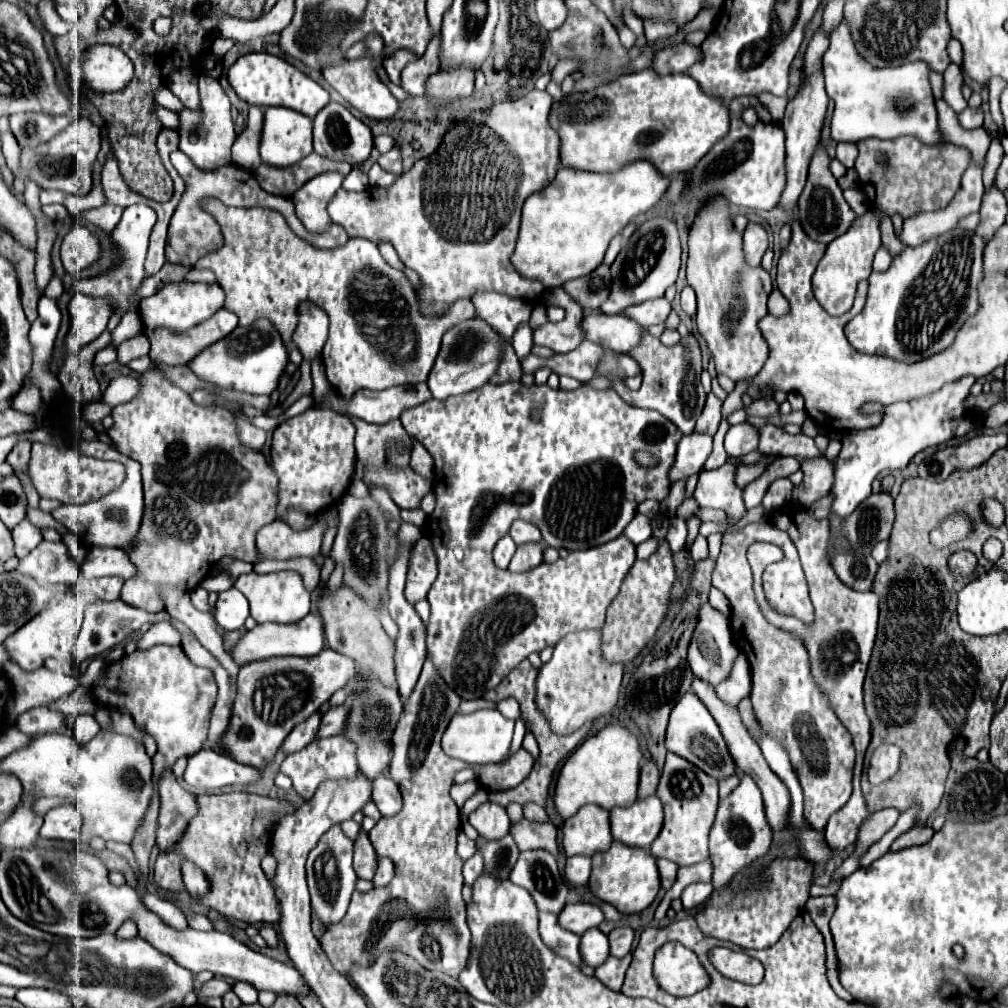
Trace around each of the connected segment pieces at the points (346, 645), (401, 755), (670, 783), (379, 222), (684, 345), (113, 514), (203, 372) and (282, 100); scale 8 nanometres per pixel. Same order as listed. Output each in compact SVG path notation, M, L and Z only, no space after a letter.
M320 582L320 596L318 596L318 610L326 622L326 638L332 650L352 656L356 660L358 666L362 668L372 668L384 684L394 686L396 688L396 678L394 678L394 644L388 638L388 634L384 632L376 610L362 598L356 596L356 592L352 592L352 588L346 588L346 584L342 584L338 590L330 590L328 582Z
M428 656L418 678L418 684L404 704L404 714L394 732L394 756L390 762L390 778L398 784L404 798L404 806L396 816L378 820L378 824L368 834L376 852L388 856L394 862L396 876L386 888L374 888L368 894L364 894L364 900L358 900L358 892L354 892L346 916L338 924L328 926L320 938L320 944L324 944L322 948L328 960L342 974L348 974L354 962L366 966L372 964L372 960L386 948L396 948L416 958L424 968L440 970L454 978L466 966L470 954L470 930L466 924L466 904L462 900L462 860L456 856L456 836L460 832L462 822L460 809L450 798L448 790L452 786L452 776L462 768L470 768L470 764L446 756L440 746L440 738L446 726L450 724L452 716L458 712L458 706L460 696L452 688L448 688L448 684L444 684L444 678L436 672L436 666Z
M668 754L656 796L664 804L666 818L664 818L662 832L650 846L652 856L672 860L678 866L690 866L706 860L708 834L718 808L718 782L706 772L702 772L700 768L696 768L694 764L690 764L688 760L676 754Z
M532 90L526 98L510 100L510 102L504 102L504 104L496 104L488 114L470 114L466 120L458 122L444 136L442 146L438 148L436 154L432 154L432 156L428 156L424 160L418 160L412 166L412 170L404 172L390 188L368 188L364 192L348 192L348 190L340 188L334 194L334 198L330 200L330 206L328 206L330 220L334 224L344 226L344 230L348 232L350 238L362 236L362 238L374 240L376 244L382 242L382 240L388 240L396 248L398 258L404 262L404 266L412 268L420 276L420 286L416 288L416 298L420 302L420 312L424 312L424 316L428 316L428 318L442 316L456 300L462 300L462 298L470 300L476 292L492 292L494 290L494 292L500 292L500 294L506 294L506 296L512 296L512 298L526 298L530 302L538 300L540 292L546 294L546 286L542 282L536 282L536 280L530 280L530 278L524 278L522 274L518 274L518 270L510 262L510 256L514 254L514 246L516 246L516 238L518 238L518 230L520 230L520 214L522 214L524 200L528 196L532 196L534 192L540 192L542 188L546 188L552 182L552 178L556 176L556 170L560 166L560 138L558 138L558 132L554 132L554 128L550 128L550 124L548 124L550 108L552 108L552 98L548 96L548 92Z
M644 332L644 338L640 342L640 346L636 346L630 352L644 374L642 386L640 390L630 390L622 384L620 378L610 376L610 380L614 380L614 390L632 406L638 408L652 408L656 412L660 412L662 416L666 416L670 422L676 424L676 428L682 434L692 434L696 418L702 414L704 402L706 402L706 392L700 384L700 372L702 372L702 356L700 356L700 348L698 342L694 340L694 336L688 336L684 340L680 340L680 344L676 344L674 348L666 348L658 338L650 336L648 332Z
M82 440L80 450L86 456L116 460L126 466L126 478L116 490L104 494L100 500L92 500L92 502L80 506L80 522L86 528L86 540L90 546L96 546L96 548L120 548L124 554L132 554L132 548L136 548L136 532L140 530L142 514L144 514L144 492L142 492L140 464L136 460L116 452L114 448L110 448L108 444L104 444L100 440L92 440L92 442Z
M260 318L250 326L238 326L236 330L232 330L230 336L202 350L200 356L196 356L188 364L188 368L198 378L218 384L222 388L270 396L278 388L286 364L288 364L288 348L284 340L280 340L280 332L276 332L276 326L270 320Z
M252 52L252 54L240 56L228 70L228 82L238 94L238 98L248 104L288 106L310 118L314 118L330 102L328 92L318 82L314 82L308 74L304 74L284 58L266 54L266 52Z

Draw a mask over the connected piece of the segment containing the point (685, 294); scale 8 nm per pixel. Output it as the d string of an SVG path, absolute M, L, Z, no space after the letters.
M686 286L680 294L680 302L682 302L682 310L688 314L688 316L694 316L696 314L696 294L690 286Z

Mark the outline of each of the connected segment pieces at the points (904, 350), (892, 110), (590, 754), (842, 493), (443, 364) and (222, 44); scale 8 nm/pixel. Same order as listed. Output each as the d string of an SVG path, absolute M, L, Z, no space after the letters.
M950 230L918 248L908 246L884 274L872 272L868 278L866 306L846 324L848 342L858 352L892 356L904 364L942 352L952 344L958 328L978 310L978 284L984 274L982 254L980 236L964 230Z
M846 22L832 32L830 45L824 53L824 81L828 96L836 102L834 116L830 122L832 138L836 142L860 142L864 138L882 138L892 140L896 136L916 136L922 144L928 146L942 146L946 140L942 138L940 126L938 126L938 114L936 104L930 88L930 68L924 62L912 62L898 68L872 68L866 60L862 60L854 48L854 42L850 38L850 30Z
M608 724L594 736L586 738L564 762L554 804L562 818L570 818L578 812L580 806L598 804L606 810L614 806L628 806L638 800L638 782L640 782L640 764L642 764L642 750L638 738L620 724Z
M964 376L962 380L946 384L942 390L938 390L930 396L924 396L924 398L918 398L912 402L896 402L892 406L882 406L882 410L880 410L882 422L878 426L868 428L868 430L852 430L850 434L844 434L842 436L842 450L840 450L838 458L832 460L832 464L834 464L834 490L832 490L834 502L832 502L830 514L838 516L840 520L846 520L856 510L856 506L864 498L870 496L872 482L882 470L902 470L908 466L912 456L918 454L920 450L930 448L930 446L938 446L938 444L944 444L952 438L960 438L964 434L968 434L972 430L972 420L968 414L972 414L972 412L968 412L964 408L964 400L966 400L972 384L974 384L974 376Z
M468 320L448 330L444 334L440 354L428 378L428 388L432 392L432 398L446 400L450 396L466 394L486 384L498 366L500 342L502 338L484 320Z
M218 37L212 43L211 52L222 58L235 44L233 40Z

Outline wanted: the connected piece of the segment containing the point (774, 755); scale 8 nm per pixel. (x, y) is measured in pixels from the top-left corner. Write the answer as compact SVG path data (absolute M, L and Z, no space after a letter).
M756 720L756 732L758 732L758 746L772 768L776 776L788 786L790 796L792 796L792 816L790 816L790 830L802 828L802 788L798 782L798 776L788 762L788 752L784 752L782 744Z

